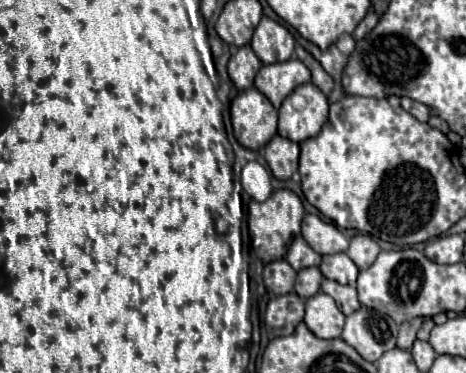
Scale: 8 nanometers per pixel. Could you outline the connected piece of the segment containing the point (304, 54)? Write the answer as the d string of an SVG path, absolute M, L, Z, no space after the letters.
M296 45L296 57L310 69L310 73L312 73L312 83L314 83L322 93L330 95L330 91L334 89L334 81L332 81L332 77L322 69L322 65L320 65L302 45Z

